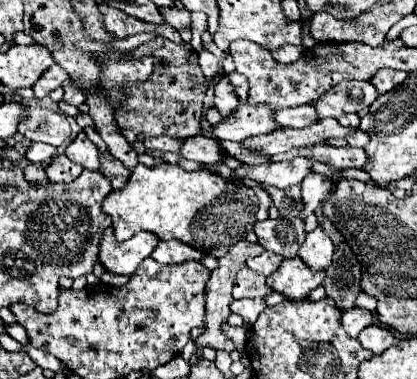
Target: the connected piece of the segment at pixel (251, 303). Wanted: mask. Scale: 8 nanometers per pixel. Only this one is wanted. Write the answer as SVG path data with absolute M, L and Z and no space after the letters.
M241 299L241 301L231 301L231 313L243 317L243 323L249 327L253 321L257 321L259 313L265 309L263 299Z

